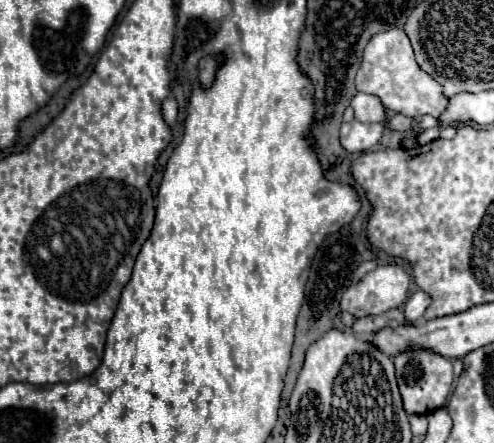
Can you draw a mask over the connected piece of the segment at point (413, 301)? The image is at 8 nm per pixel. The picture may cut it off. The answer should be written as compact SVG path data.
M421 290L413 292L413 296L409 296L409 298L407 298L405 308L403 308L405 320L407 320L407 322L419 322L419 320L421 320L421 316L423 316L423 312L427 310L427 306L429 306L429 304L431 304L429 294L425 294L425 292L421 292Z

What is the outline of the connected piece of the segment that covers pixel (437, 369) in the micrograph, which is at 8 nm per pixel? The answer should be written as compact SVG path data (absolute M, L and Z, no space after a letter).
M409 350L393 358L397 368L397 382L403 396L403 408L407 414L429 414L441 408L451 392L453 366L449 358L443 358L429 350Z

